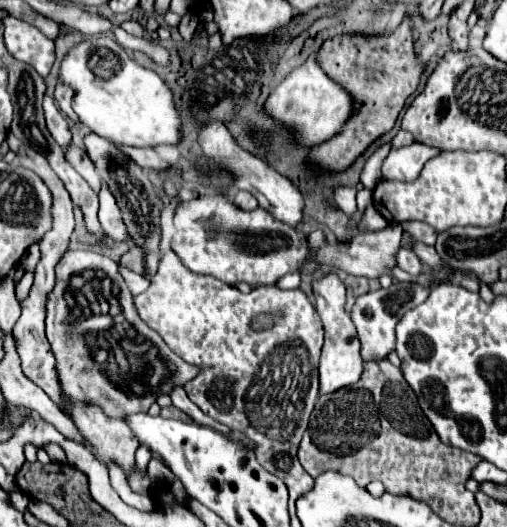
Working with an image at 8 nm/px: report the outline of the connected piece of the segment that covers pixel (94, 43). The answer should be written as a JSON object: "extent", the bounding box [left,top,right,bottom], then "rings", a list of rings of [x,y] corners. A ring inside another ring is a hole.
{"extent":[58,35,180,147],"rings":[[[106,35],[88,37],[72,45],[62,59],[58,79],[64,85],[74,89],[72,109],[78,115],[80,123],[88,125],[96,135],[102,135],[104,139],[110,139],[122,145],[132,145],[132,147],[178,143],[180,119],[178,119],[178,111],[174,111],[174,99],[172,99],[170,87],[154,71],[138,65],[112,37],[106,37]]]}

